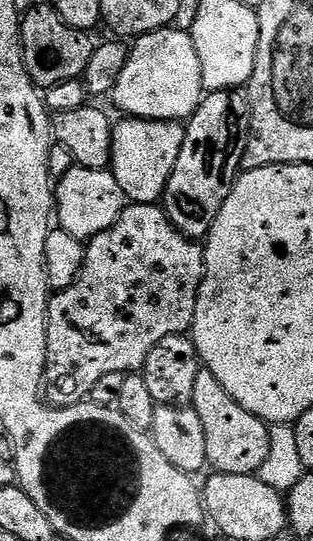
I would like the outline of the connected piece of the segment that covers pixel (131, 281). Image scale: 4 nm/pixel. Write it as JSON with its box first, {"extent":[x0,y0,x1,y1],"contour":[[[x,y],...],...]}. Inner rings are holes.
{"extent":[44,202,206,408],"contour":[[[136,202],[127,205],[126,210],[122,213],[122,219],[116,224],[112,224],[112,228],[108,228],[96,237],[89,239],[85,243],[85,248],[86,259],[82,265],[80,276],[68,288],[64,288],[51,297],[50,307],[46,313],[44,398],[54,408],[75,406],[77,402],[89,399],[92,388],[96,388],[96,383],[104,376],[112,374],[127,375],[131,372],[141,371],[142,365],[148,360],[148,352],[152,352],[152,348],[156,348],[156,344],[160,344],[160,340],[164,340],[168,336],[186,334],[194,325],[198,293],[202,287],[202,278],[206,274],[206,256],[203,247],[195,239],[187,238],[185,234],[181,234],[161,205],[149,202]]]}

